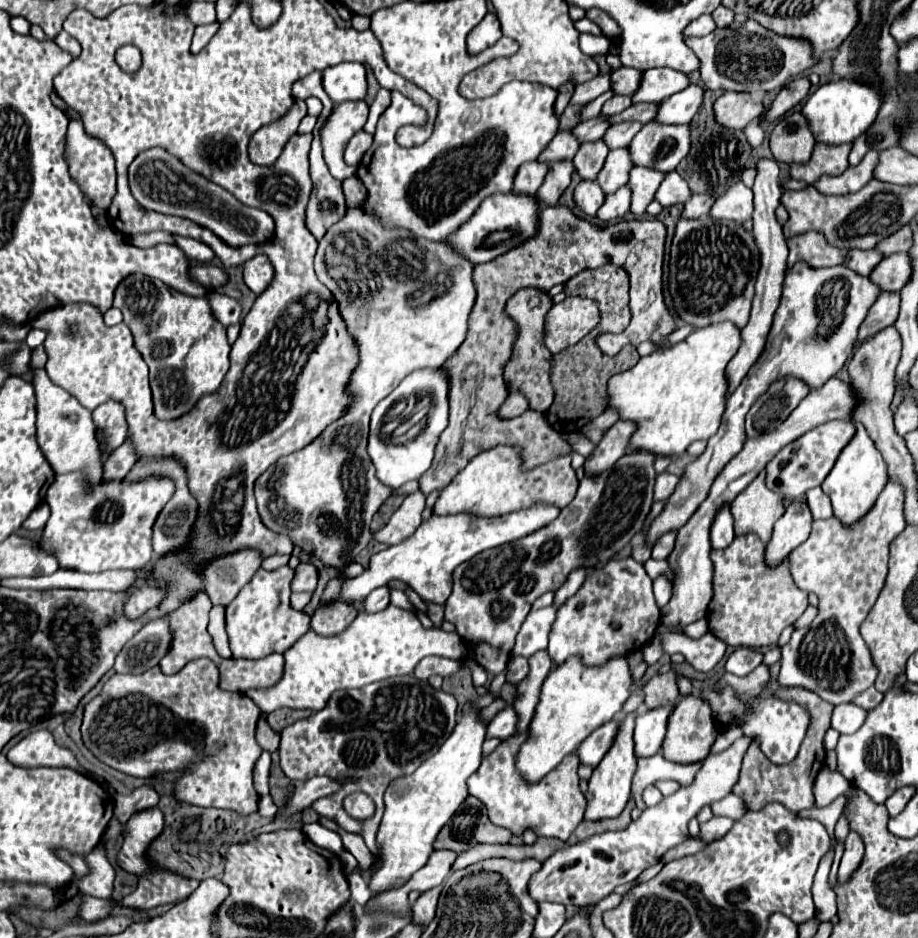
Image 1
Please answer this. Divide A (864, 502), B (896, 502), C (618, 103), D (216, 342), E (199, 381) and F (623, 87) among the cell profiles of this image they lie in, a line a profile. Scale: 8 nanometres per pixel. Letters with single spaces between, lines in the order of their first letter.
A
B
C
D E
F

